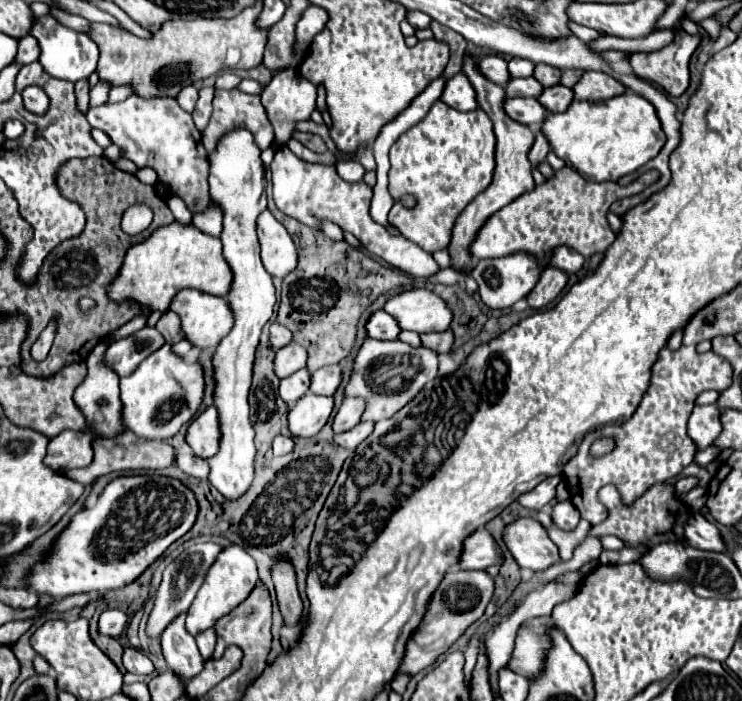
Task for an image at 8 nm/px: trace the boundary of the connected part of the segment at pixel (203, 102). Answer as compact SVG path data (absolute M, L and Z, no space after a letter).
M203 88L203 90L199 90L199 100L197 100L197 106L193 110L193 120L195 120L195 126L197 126L199 132L203 132L205 126L209 124L209 120L211 120L213 92L215 92L215 88Z

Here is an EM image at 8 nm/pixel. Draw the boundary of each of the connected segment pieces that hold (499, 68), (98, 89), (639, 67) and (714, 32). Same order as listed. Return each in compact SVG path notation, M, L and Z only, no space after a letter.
M489 54L489 56L483 56L479 58L477 62L477 68L479 72L489 78L491 82L495 84L507 84L509 80L509 72L507 72L507 60L503 56L495 56L495 54Z
M97 84L91 92L89 92L89 102L91 102L91 106L95 104L95 102L105 102L107 100L107 94L109 94L109 86L105 86L105 84Z
M679 32L663 50L651 54L631 54L629 62L639 78L647 78L671 96L681 96L689 86L689 58L699 46L701 36Z
M705 18L699 26L705 30L705 34L709 36L711 42L713 42L713 40L719 36L719 32L721 32L721 24L719 24L715 18Z

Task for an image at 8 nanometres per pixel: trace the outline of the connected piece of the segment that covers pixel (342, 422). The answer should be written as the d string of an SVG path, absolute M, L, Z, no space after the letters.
M345 398L339 412L335 414L333 432L341 434L341 432L347 432L353 426L357 426L363 410L365 410L365 402L361 398Z

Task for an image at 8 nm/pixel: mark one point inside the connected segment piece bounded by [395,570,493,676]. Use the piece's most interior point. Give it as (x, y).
(463, 594)

